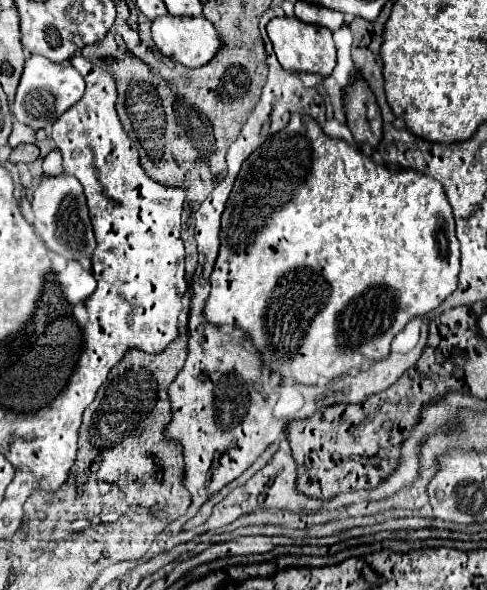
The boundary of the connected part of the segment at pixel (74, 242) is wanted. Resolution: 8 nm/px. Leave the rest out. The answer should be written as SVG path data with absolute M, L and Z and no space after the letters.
M65 173L57 177L43 175L39 187L33 193L31 209L35 217L33 227L51 251L63 255L65 259L89 259L93 255L95 237L93 237L91 219L79 179Z

